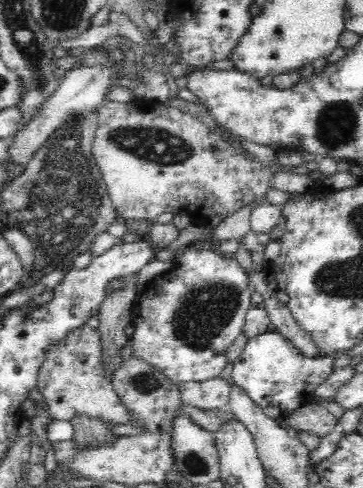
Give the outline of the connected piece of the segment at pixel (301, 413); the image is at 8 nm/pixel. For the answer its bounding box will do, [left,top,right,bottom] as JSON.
[286,401,338,437]

